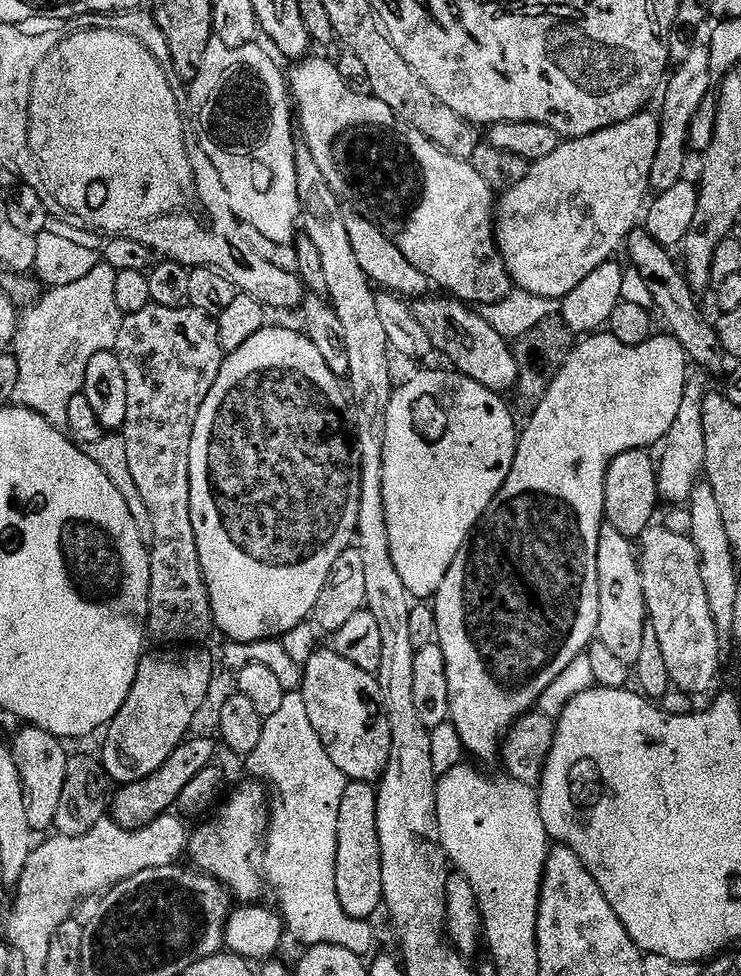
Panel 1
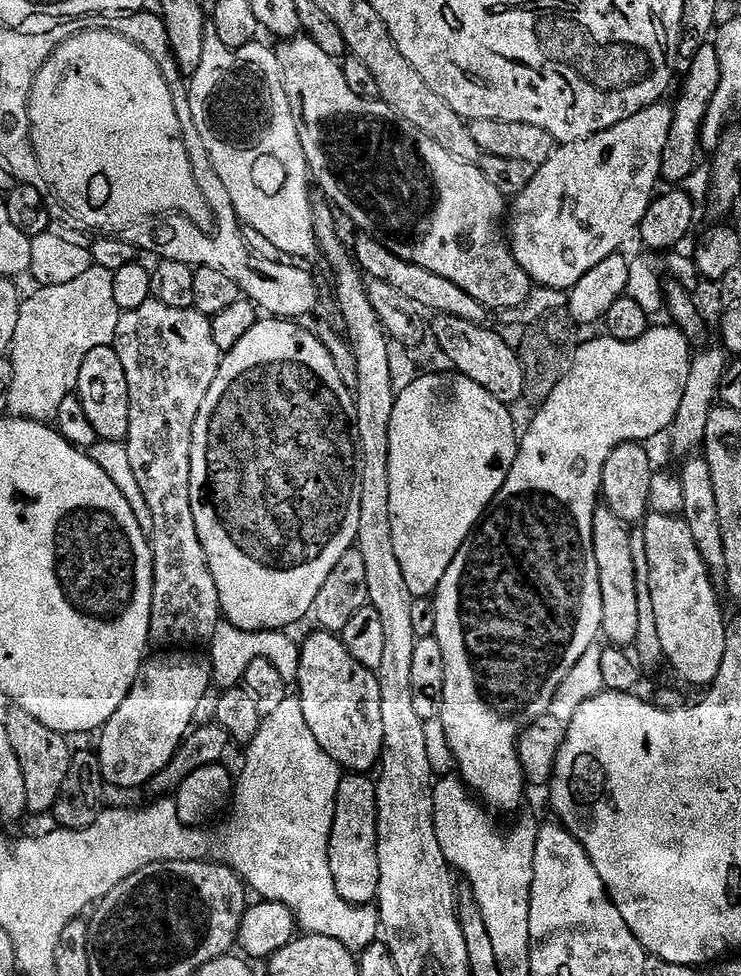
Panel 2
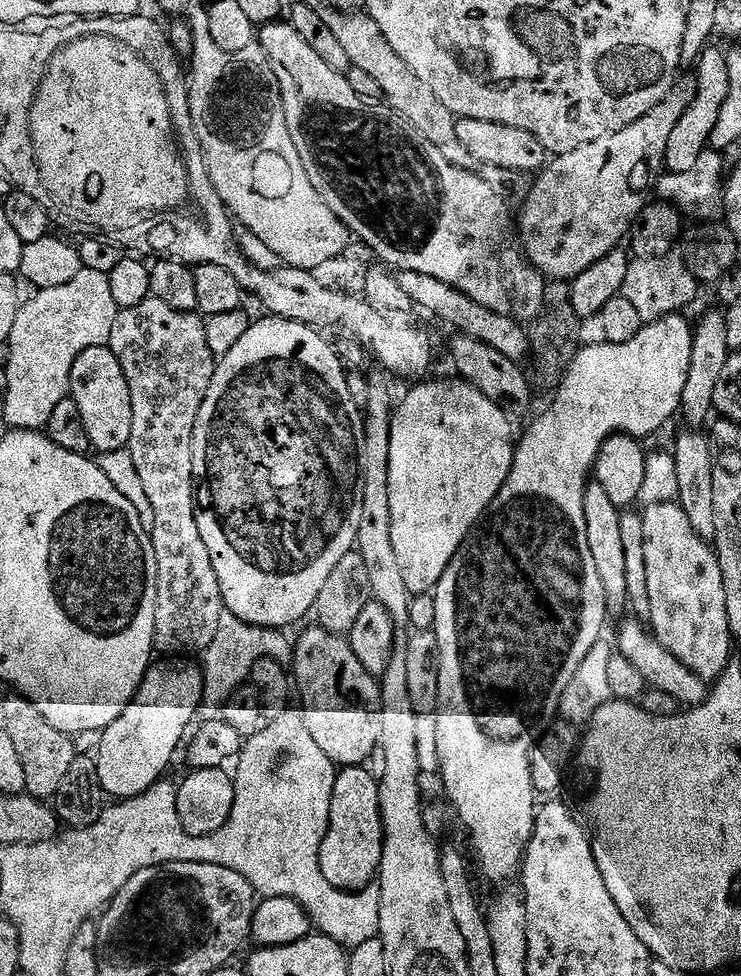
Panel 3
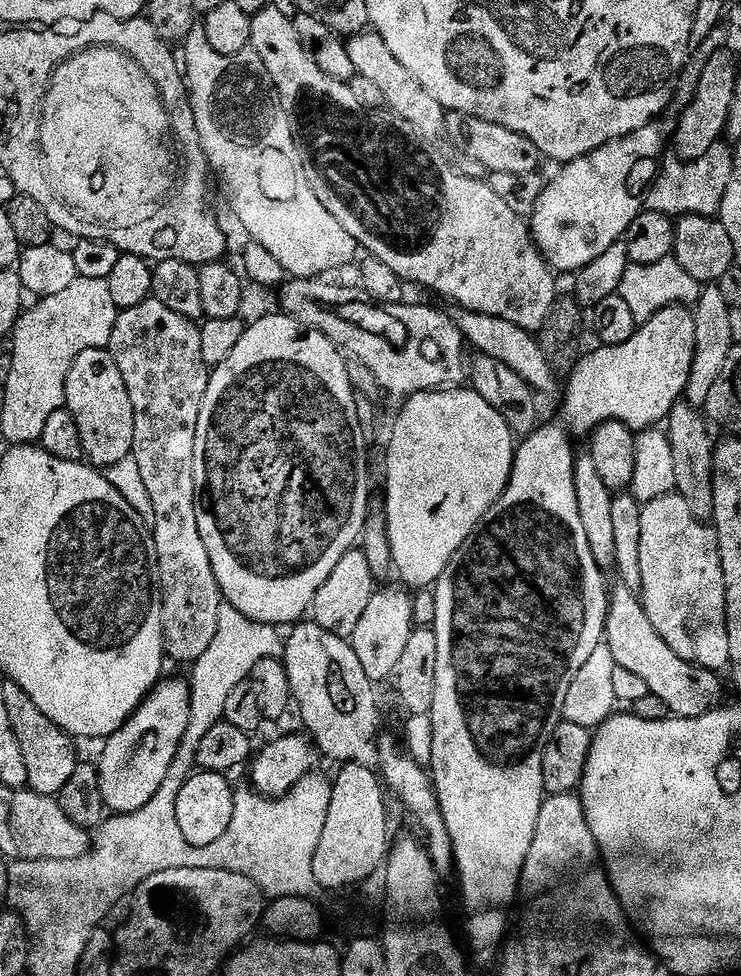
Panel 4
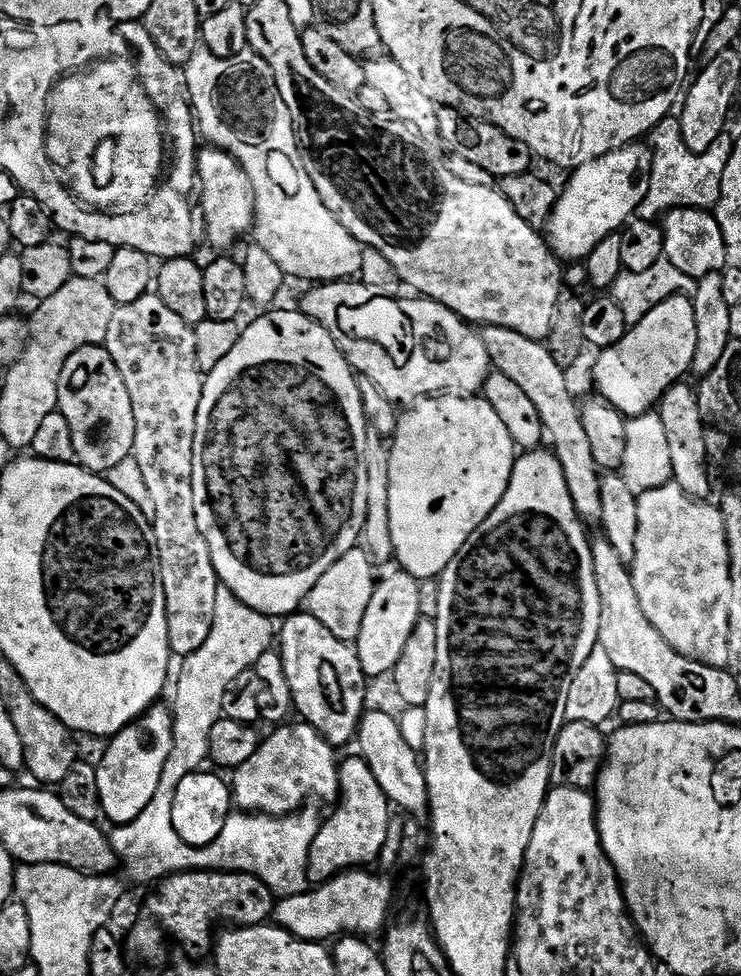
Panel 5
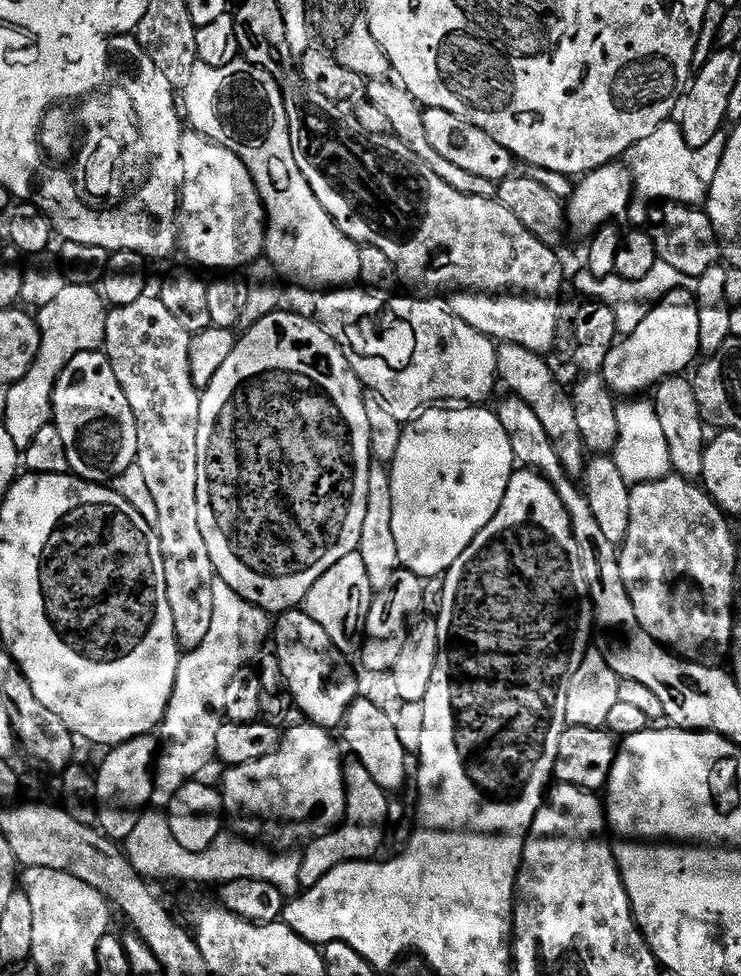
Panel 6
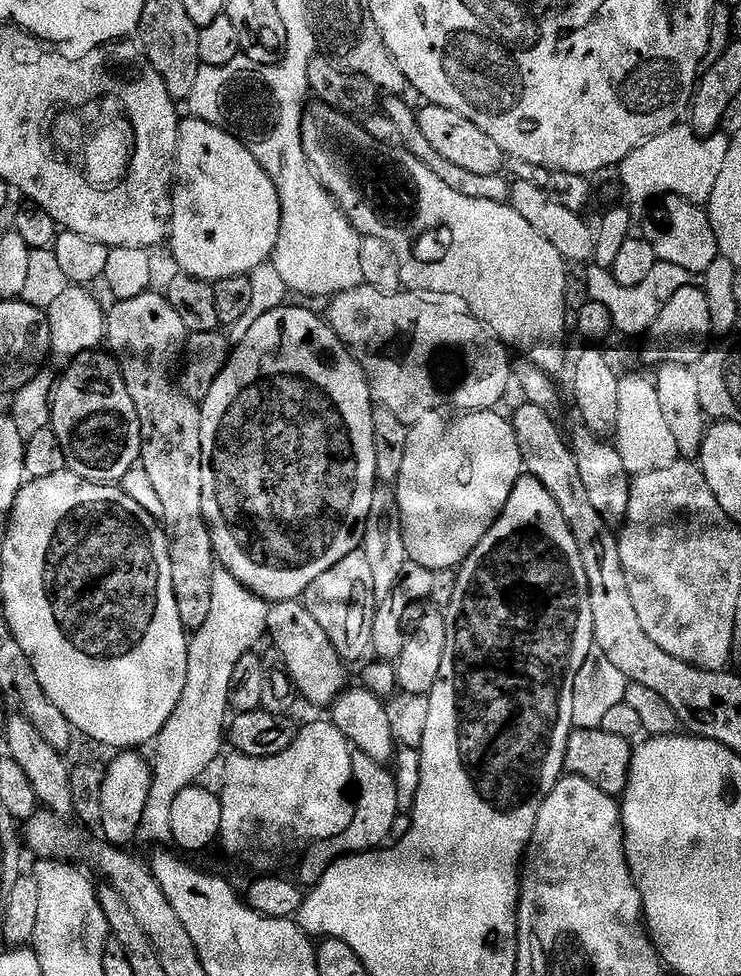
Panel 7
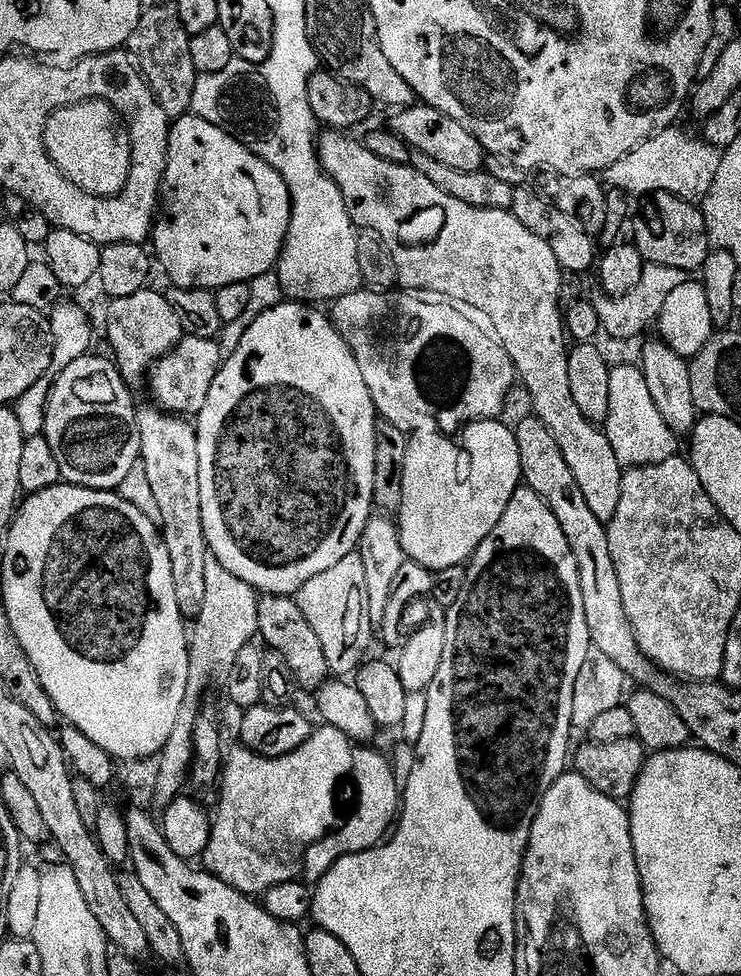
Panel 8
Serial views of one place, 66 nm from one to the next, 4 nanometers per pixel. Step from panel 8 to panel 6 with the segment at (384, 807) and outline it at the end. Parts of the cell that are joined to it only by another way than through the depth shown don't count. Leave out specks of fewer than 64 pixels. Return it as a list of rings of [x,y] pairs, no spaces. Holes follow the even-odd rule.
[[[355,758],[349,759],[344,766],[344,789],[348,795],[348,808],[344,811],[342,823],[324,836],[318,836],[303,849],[300,856],[301,889],[318,886],[334,866],[342,866],[355,860],[370,860],[384,844],[384,827],[388,824],[389,793],[385,792],[378,782],[374,782],[374,774],[362,766]]]

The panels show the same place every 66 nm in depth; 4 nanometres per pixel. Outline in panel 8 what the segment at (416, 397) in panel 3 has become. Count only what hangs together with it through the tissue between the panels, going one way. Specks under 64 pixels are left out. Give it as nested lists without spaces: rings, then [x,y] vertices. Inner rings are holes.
[[[499,419],[479,420],[469,424],[455,438],[436,427],[428,433],[417,431],[409,439],[398,527],[405,557],[411,563],[420,564],[433,574],[450,566],[467,565],[476,553],[476,547],[492,533],[494,526],[498,526],[506,506],[510,506],[512,495],[522,484],[516,433],[500,423]]]

